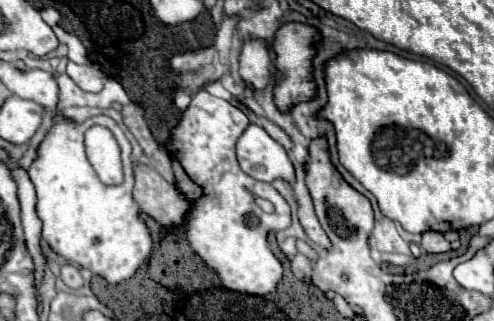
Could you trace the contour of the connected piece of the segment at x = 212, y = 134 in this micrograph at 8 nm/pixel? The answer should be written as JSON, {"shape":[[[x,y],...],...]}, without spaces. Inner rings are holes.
{"shape":[[[203,87],[193,95],[189,107],[181,115],[181,121],[173,127],[169,141],[165,141],[161,149],[171,153],[171,167],[181,185],[187,181],[187,175],[191,181],[195,177],[203,179],[203,185],[195,187],[191,197],[187,195],[189,213],[185,239],[193,251],[221,277],[227,289],[251,295],[269,295],[277,289],[277,283],[283,277],[283,265],[269,249],[267,235],[269,231],[287,229],[291,225],[291,209],[271,183],[257,181],[241,171],[235,159],[235,141],[247,125],[249,117],[239,107],[213,97]],[[255,195],[269,199],[273,203],[273,211],[265,213],[255,203]],[[247,215],[255,215],[259,223],[247,225]]]}

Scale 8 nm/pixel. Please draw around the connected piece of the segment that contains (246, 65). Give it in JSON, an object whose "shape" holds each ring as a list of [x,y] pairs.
{"shape":[[[249,39],[239,51],[239,75],[255,91],[269,85],[269,43],[265,39]]]}

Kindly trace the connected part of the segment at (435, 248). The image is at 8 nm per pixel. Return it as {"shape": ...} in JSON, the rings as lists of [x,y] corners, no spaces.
{"shape":[[[427,231],[421,239],[421,247],[427,251],[427,253],[443,253],[445,249],[451,249],[449,247],[449,241],[441,235],[441,233],[433,233],[433,231]]]}

